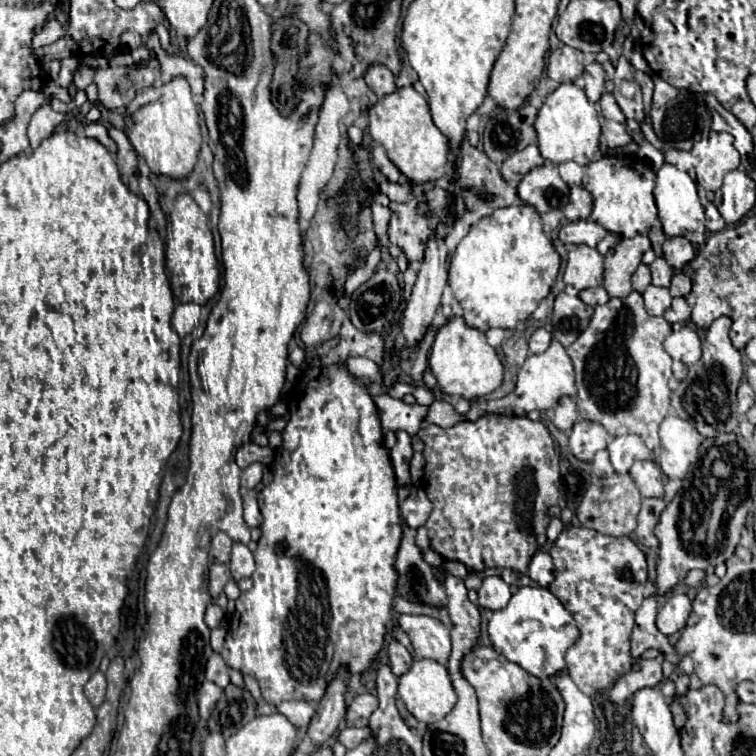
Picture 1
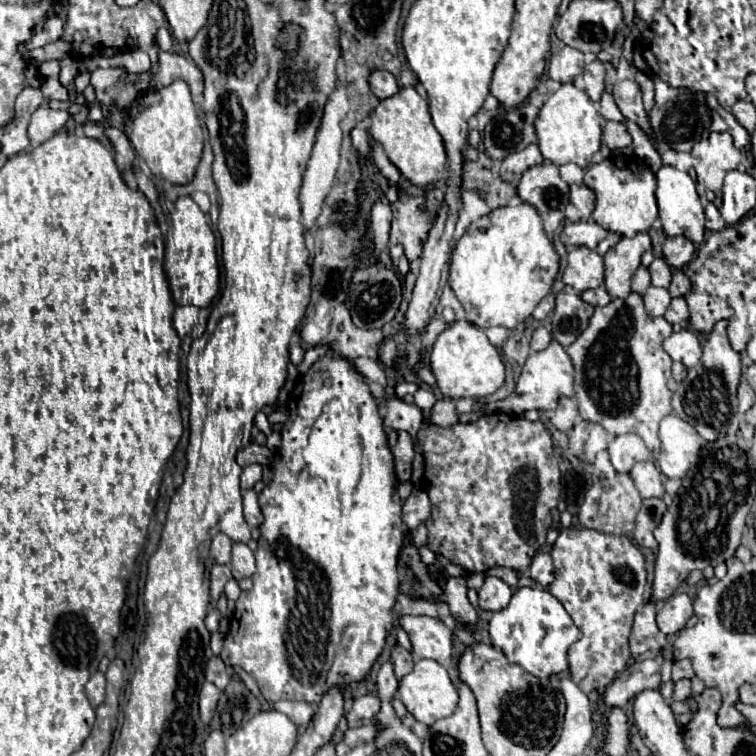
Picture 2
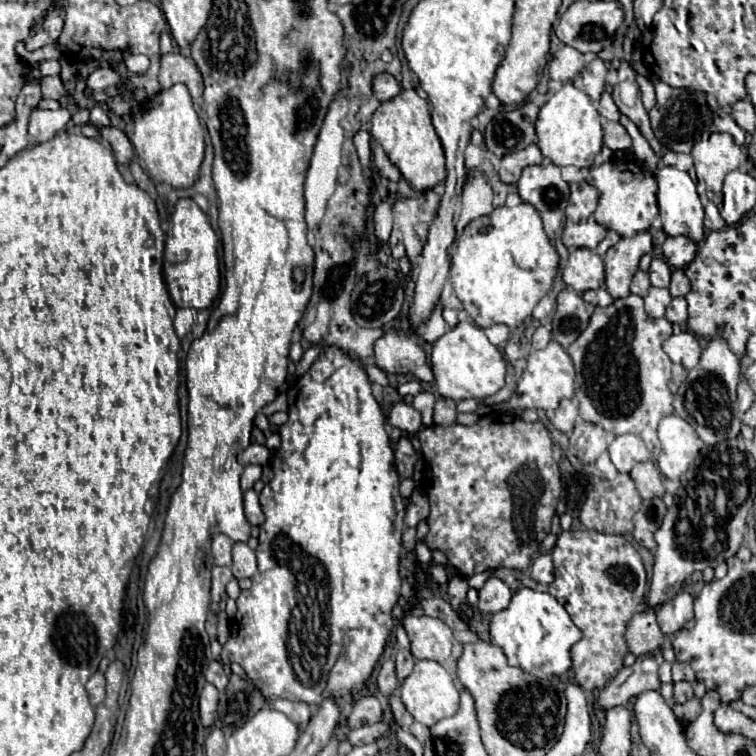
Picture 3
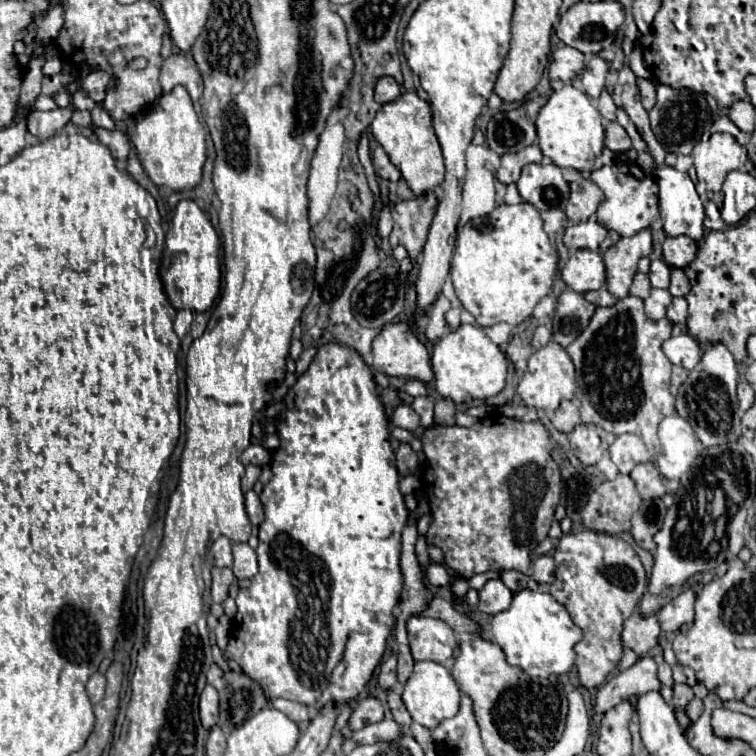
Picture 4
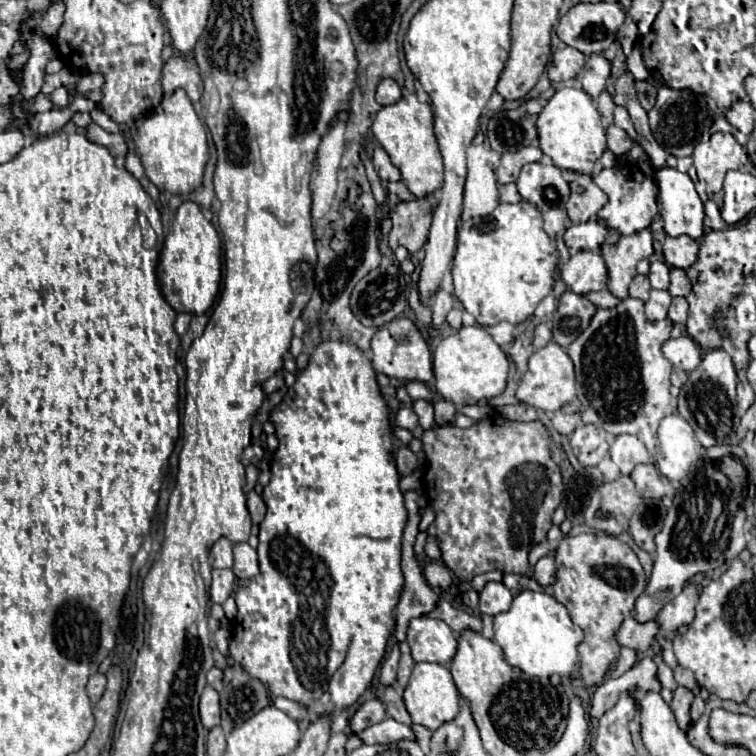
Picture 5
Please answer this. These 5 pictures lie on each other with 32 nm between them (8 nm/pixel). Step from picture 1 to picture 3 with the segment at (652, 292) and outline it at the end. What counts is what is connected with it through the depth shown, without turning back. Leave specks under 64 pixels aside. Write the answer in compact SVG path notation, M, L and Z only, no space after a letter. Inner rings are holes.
M652 286L652 288L648 290L646 298L644 298L648 316L652 316L652 318L662 318L664 312L666 312L666 308L668 308L668 304L670 304L670 300L672 300L672 296L670 296L670 292L668 292L666 288L654 288L654 286Z

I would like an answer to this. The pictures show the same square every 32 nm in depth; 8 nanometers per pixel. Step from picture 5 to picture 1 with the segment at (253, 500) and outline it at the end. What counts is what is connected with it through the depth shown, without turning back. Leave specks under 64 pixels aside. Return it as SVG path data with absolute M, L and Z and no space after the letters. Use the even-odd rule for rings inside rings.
M250 490L244 498L244 520L250 528L254 528L262 522L262 514L260 514L258 502L256 502L256 490Z

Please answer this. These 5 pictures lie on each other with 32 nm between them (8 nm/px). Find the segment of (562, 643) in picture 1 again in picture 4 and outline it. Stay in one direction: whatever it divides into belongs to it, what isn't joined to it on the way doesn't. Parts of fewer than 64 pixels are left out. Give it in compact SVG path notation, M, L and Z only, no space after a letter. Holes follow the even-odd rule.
M520 590L514 594L508 610L492 618L494 642L504 650L508 664L522 668L532 678L568 674L574 666L574 644L582 640L582 630L570 620L566 608L546 592Z

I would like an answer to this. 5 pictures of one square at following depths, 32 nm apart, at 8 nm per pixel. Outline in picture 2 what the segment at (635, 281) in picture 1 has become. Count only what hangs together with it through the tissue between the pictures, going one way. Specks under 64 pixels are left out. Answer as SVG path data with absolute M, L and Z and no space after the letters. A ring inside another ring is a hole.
M640 266L632 278L632 292L638 292L642 296L648 286L650 286L650 272L648 272L648 268Z

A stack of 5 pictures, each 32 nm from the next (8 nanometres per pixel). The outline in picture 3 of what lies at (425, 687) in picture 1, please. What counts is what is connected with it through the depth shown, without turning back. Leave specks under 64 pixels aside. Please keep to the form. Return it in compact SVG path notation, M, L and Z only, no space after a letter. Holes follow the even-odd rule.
M418 660L414 664L414 672L402 682L400 686L400 696L406 706L406 710L414 716L416 722L422 722L426 726L436 724L442 718L448 718L456 712L458 700L460 700L460 690L456 688L452 676L434 660Z

